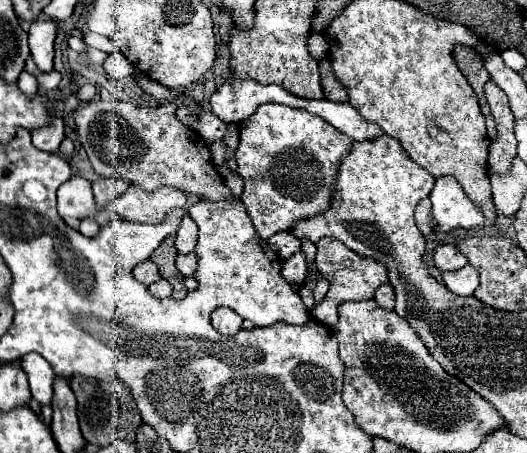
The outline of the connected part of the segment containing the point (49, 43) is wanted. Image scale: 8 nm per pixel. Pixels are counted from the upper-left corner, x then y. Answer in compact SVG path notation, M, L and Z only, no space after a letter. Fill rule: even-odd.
M38 19L36 23L30 25L30 51L32 51L32 59L34 63L38 65L38 69L42 73L50 73L54 71L54 39L56 39L56 33L58 33L58 23L54 21L44 21L44 19Z

